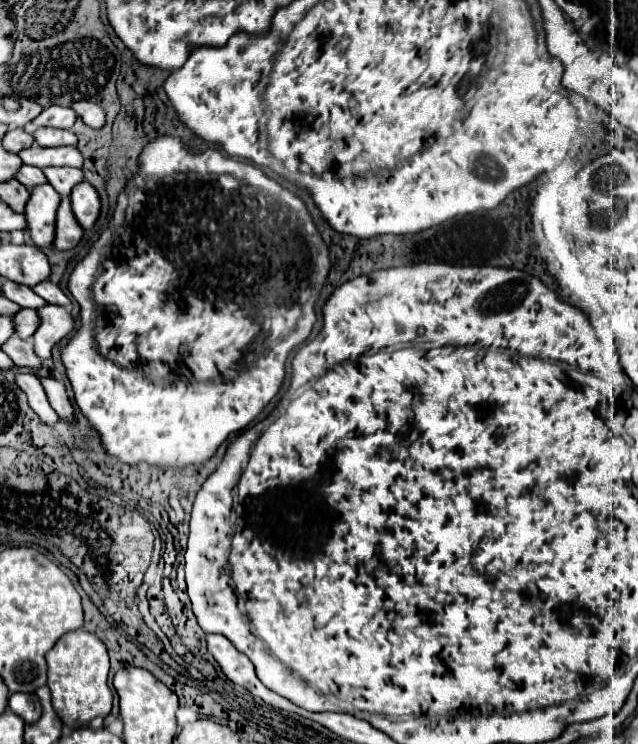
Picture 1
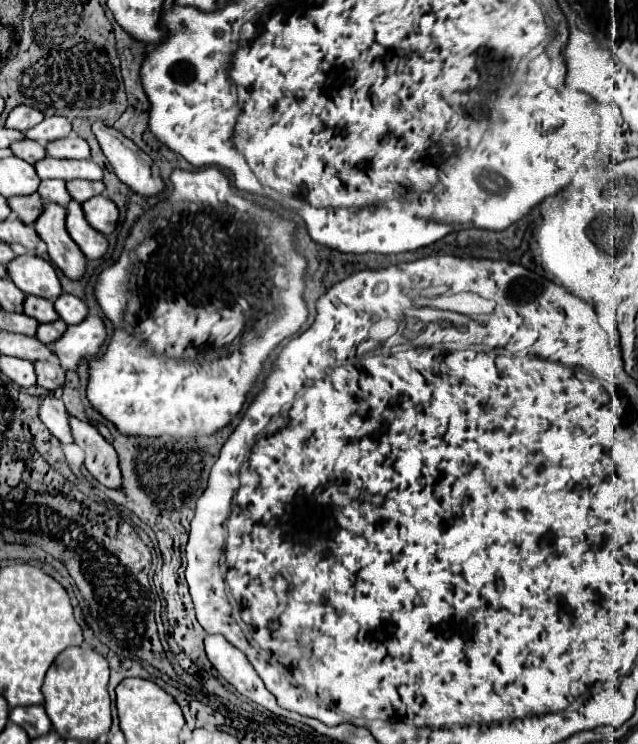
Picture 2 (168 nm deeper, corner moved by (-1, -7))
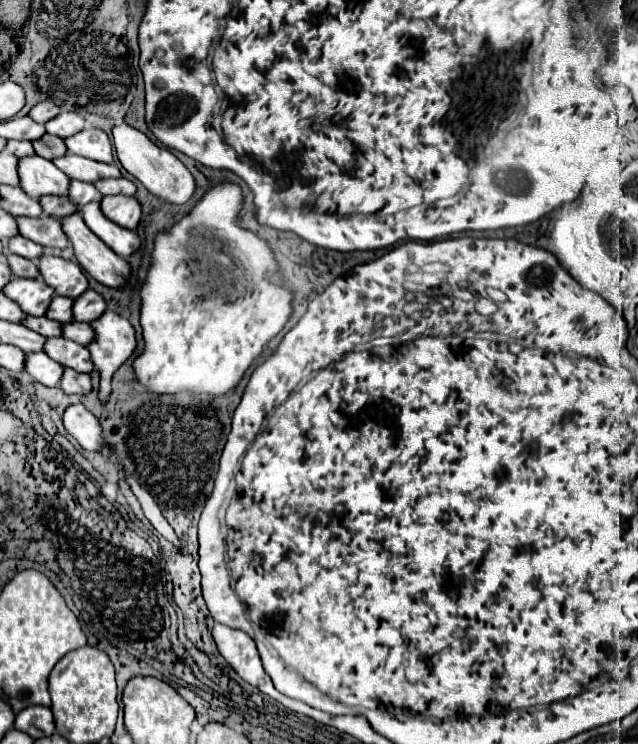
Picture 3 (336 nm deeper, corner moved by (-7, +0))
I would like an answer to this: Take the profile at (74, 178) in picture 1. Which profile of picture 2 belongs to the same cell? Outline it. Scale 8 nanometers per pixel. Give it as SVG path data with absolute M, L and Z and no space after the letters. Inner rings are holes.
M69 180L65 182L67 188L69 188L69 194L73 200L77 202L85 202L89 200L91 196L97 196L97 194L103 194L105 186L103 182L89 182L89 180Z

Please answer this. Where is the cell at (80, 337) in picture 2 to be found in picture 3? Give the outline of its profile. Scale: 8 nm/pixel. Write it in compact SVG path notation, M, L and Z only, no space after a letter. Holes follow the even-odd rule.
M105 311L91 323L91 327L95 329L97 339L87 349L91 351L91 359L101 373L101 391L105 393L109 391L111 375L133 355L137 335L133 325L113 311Z

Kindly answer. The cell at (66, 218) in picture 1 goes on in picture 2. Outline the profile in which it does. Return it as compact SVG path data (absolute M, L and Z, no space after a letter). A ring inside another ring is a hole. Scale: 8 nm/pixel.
M71 200L67 206L67 232L71 240L81 246L81 252L87 260L97 260L105 254L107 250L107 240L103 234L93 230L81 210L81 204Z

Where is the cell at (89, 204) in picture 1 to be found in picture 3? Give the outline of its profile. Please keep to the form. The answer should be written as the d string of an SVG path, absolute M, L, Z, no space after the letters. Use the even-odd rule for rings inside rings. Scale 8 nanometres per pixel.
M125 195L103 197L101 211L105 213L107 219L111 219L117 225L127 227L127 229L137 229L141 215L143 215L141 203L135 197L125 197Z

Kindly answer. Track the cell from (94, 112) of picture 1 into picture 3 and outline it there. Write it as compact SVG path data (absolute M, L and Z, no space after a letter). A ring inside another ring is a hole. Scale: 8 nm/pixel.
M117 125L113 127L113 143L117 149L117 157L121 161L121 165L133 175L137 177L153 195L169 201L169 203L177 203L183 205L187 203L193 193L195 193L195 177L189 173L189 169L165 147L157 147L145 133L129 127L129 125Z

